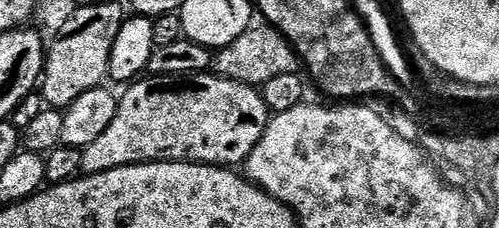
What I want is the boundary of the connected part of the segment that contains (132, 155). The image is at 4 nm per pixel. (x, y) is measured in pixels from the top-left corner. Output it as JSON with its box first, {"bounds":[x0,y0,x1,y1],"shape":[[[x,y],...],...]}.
{"bounds":[82,72,272,175],"shape":[[[213,72],[155,74],[127,85],[125,90],[112,124],[82,150],[83,175],[137,162],[182,160],[187,155],[207,166],[238,168],[256,148],[272,117],[266,99],[255,87],[220,78]]]}

